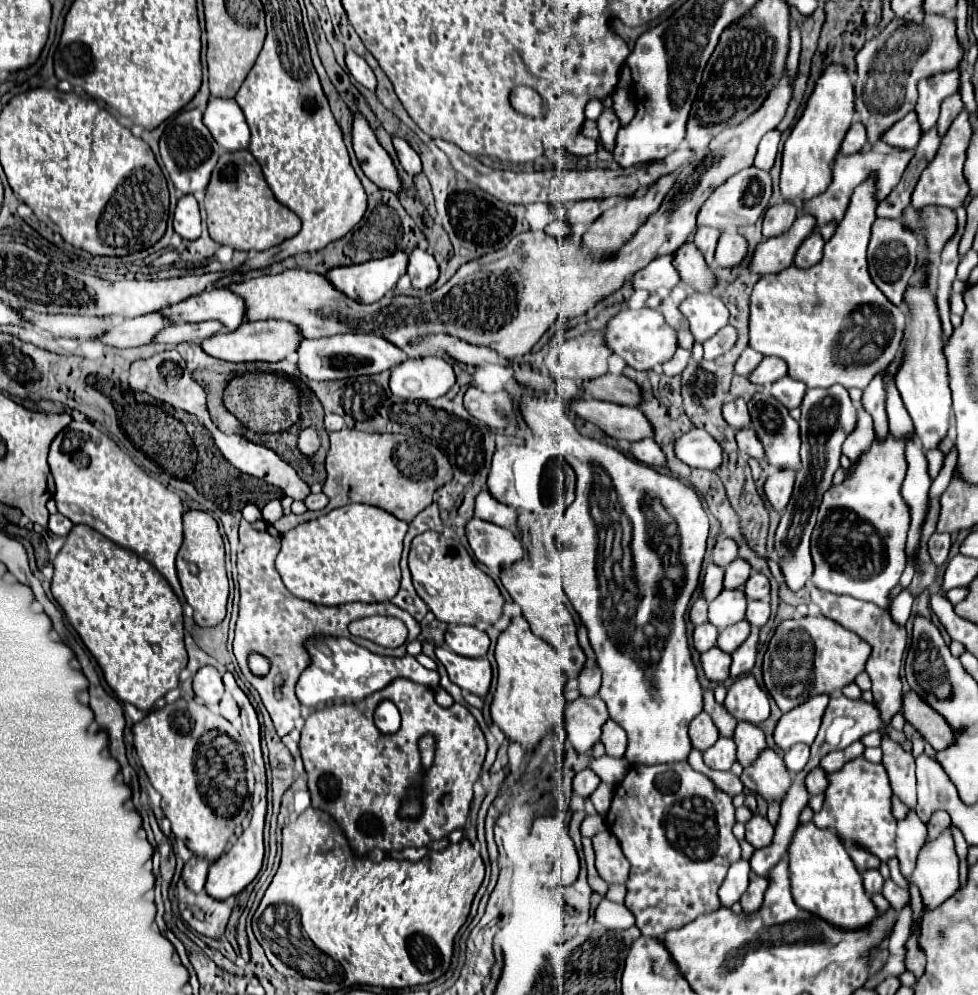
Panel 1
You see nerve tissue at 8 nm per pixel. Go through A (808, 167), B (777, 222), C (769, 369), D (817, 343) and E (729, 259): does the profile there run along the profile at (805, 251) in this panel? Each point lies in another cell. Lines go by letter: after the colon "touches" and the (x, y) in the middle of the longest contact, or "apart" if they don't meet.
A: apart
B: apart
C: apart
D: touches (814, 264)
E: apart

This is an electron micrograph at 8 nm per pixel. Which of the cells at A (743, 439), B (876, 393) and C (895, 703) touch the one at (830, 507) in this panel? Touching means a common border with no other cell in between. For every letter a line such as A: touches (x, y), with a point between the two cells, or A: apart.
A: apart
B: touches (884, 439)
C: touches (849, 596)

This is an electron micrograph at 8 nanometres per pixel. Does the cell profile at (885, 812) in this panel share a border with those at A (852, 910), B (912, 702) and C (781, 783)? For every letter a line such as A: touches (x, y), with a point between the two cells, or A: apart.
A: touches (830, 829)
B: apart
C: apart

